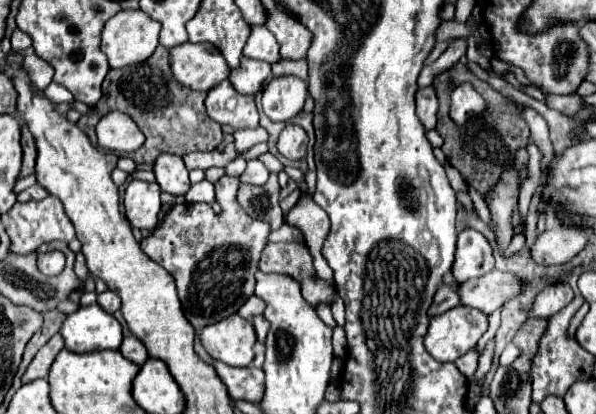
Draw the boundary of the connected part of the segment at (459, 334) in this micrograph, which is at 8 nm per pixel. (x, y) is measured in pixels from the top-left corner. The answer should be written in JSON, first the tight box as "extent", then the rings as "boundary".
{"extent":[424,305,488,361],"boundary":[[[458,305],[430,319],[424,347],[436,361],[456,361],[476,347],[486,329],[488,317],[480,309]]]}

